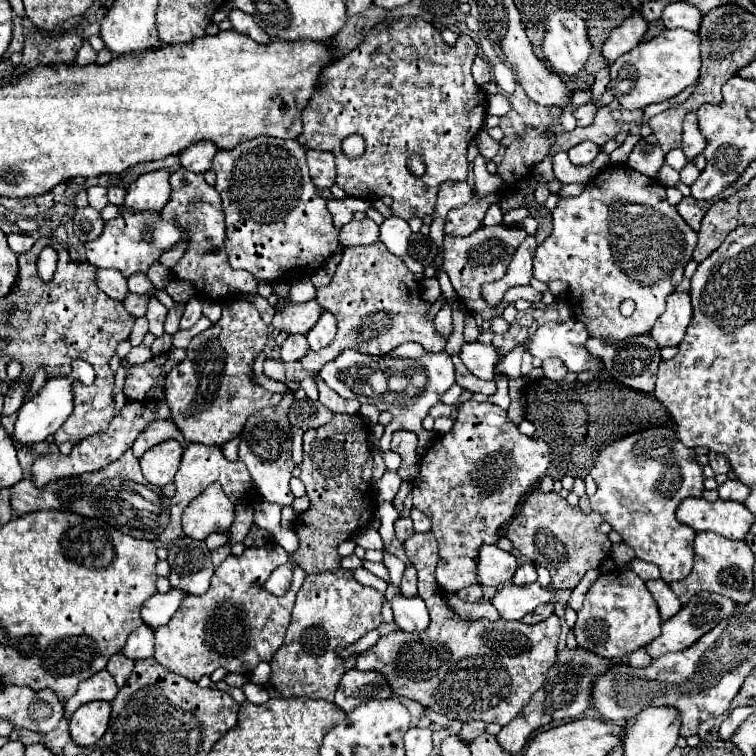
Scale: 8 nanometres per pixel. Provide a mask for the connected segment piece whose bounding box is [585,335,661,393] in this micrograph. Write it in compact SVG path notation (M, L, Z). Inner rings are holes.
M649 335L629 337L629 341L621 341L621 345L605 345L605 341L597 341L595 337L589 337L589 341L585 345L589 347L591 353L597 353L605 361L605 369L617 381L621 381L623 385L627 385L631 389L637 389L643 393L653 393L655 375L657 375L657 367L661 363L661 355L659 355L657 343Z

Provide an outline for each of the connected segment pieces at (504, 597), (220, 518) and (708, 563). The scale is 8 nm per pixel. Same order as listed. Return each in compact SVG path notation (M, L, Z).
M505 583L497 597L493 597L493 607L499 611L503 619L521 619L527 613L533 613L537 605L541 603L553 603L555 589L541 587L539 583L517 587L511 583Z
M209 485L195 497L183 513L183 531L193 539L205 539L215 531L229 531L235 505L229 501L221 485Z
M699 531L695 535L695 563L691 573L681 581L669 583L669 587L683 605L687 605L689 599L699 591L711 591L725 595L737 603L749 603L753 597L753 563L753 551L745 541L731 541L711 531Z

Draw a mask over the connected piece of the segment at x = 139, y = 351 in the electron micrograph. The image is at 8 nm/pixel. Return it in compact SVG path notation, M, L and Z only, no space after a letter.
M139 345L139 347L133 347L133 349L129 351L129 355L123 359L123 365L125 365L125 369L129 371L129 367L133 367L135 363L149 361L149 357L153 357L153 355L151 355L151 349L145 347L145 345Z

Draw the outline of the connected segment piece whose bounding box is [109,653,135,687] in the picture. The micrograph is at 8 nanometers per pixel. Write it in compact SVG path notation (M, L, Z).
M117 653L117 655L113 655L113 657L109 659L109 663L113 663L111 673L113 673L113 677L115 677L117 685L119 685L119 687L123 687L123 683L125 683L125 681L127 681L127 677L131 675L131 669L133 669L135 661L133 661L133 659L129 659L129 657L123 657L123 653Z

